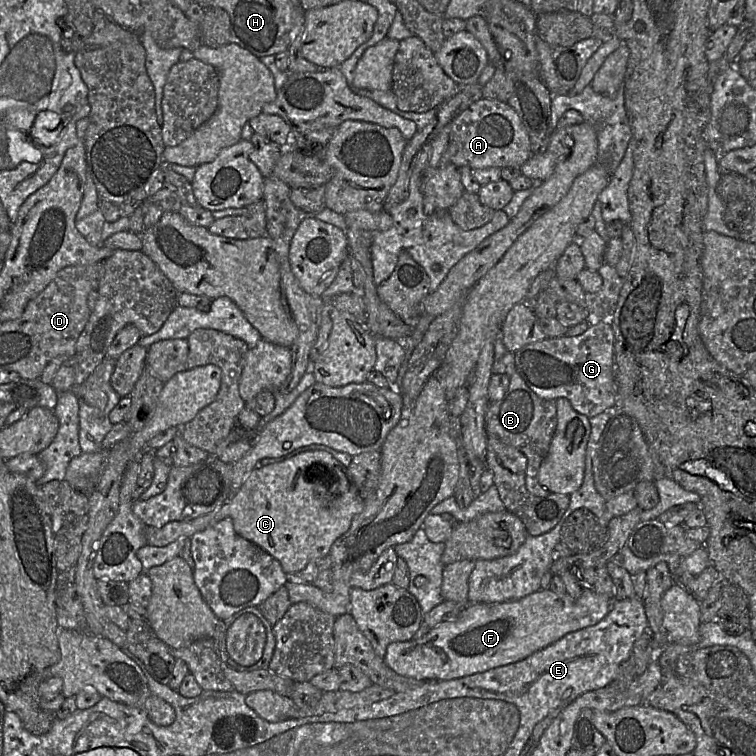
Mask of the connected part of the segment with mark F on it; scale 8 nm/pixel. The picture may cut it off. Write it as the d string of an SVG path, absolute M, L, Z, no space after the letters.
M541 589L514 602L470 603L454 621L440 623L426 635L388 645L385 664L401 676L420 681L453 680L518 662L561 639L565 635L593 626L612 609L615 597L584 589L577 599Z

